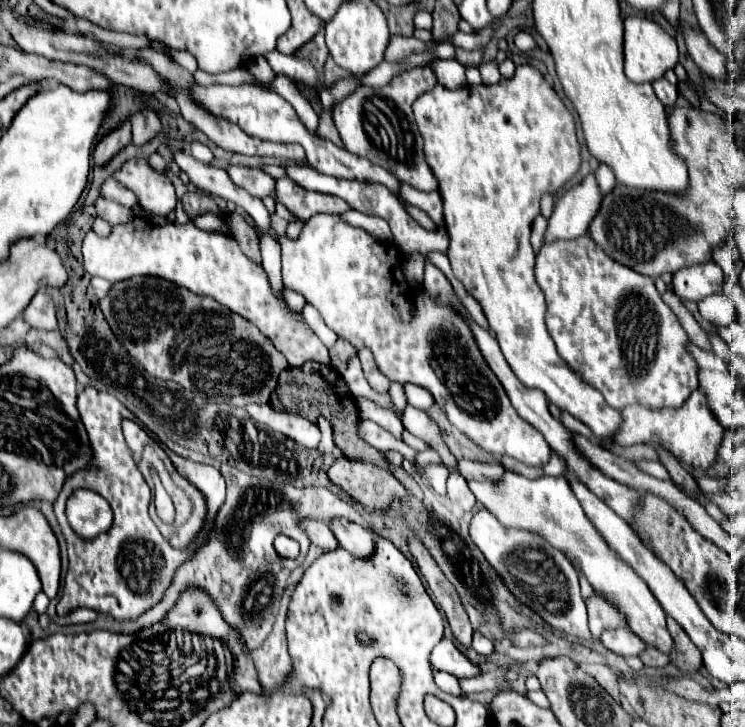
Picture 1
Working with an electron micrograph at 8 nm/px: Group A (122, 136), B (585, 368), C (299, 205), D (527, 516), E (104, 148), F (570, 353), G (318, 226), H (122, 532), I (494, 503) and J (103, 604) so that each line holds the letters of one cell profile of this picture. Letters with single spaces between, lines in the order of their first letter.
A E
B F
C
D I
G
H J

